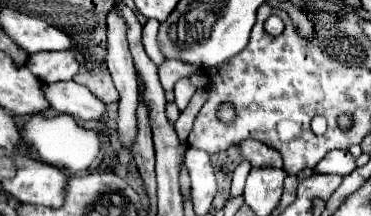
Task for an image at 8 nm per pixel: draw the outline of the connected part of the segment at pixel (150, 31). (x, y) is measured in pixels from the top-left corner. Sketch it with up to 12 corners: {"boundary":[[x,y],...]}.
{"boundary":[[147,20],[143,46],[147,56],[159,66],[163,52],[157,42],[159,22]]}

